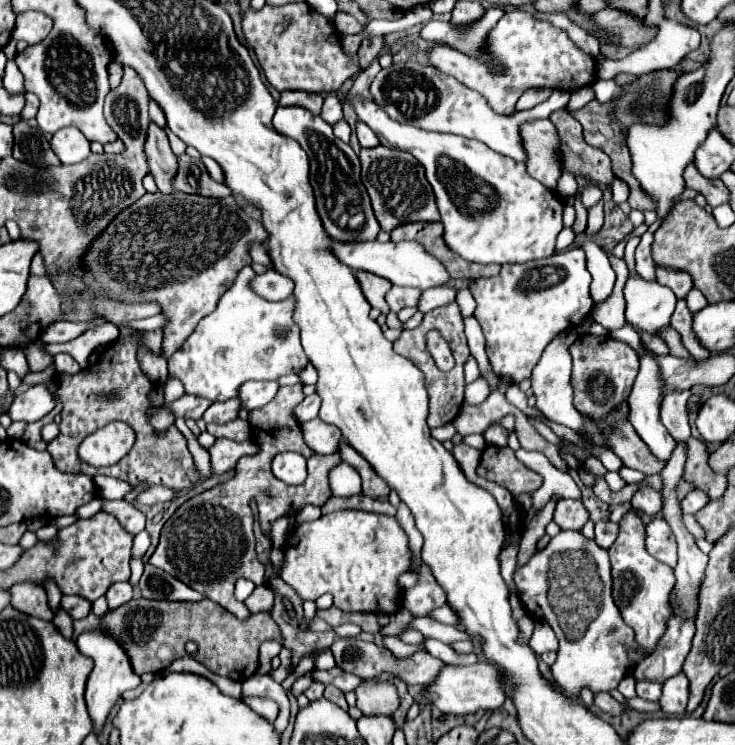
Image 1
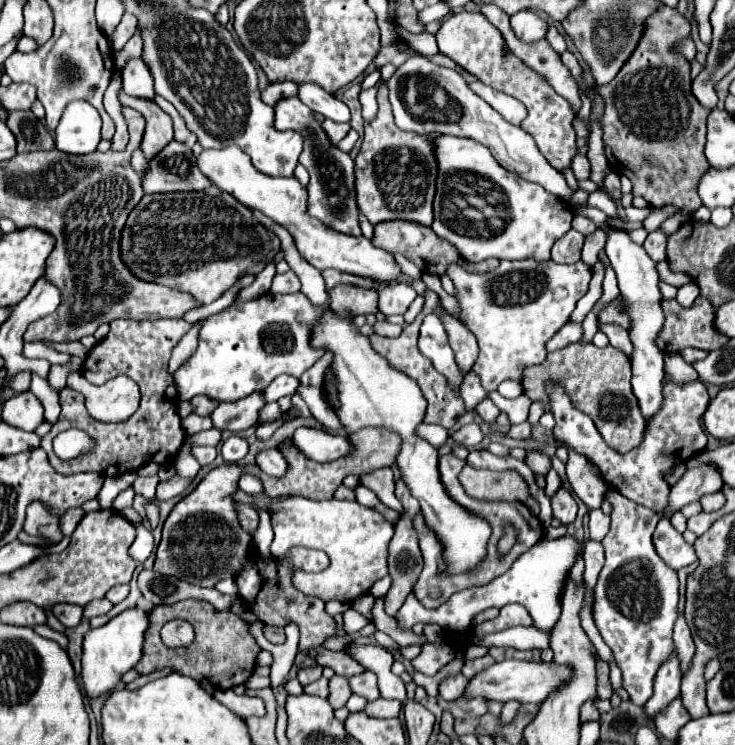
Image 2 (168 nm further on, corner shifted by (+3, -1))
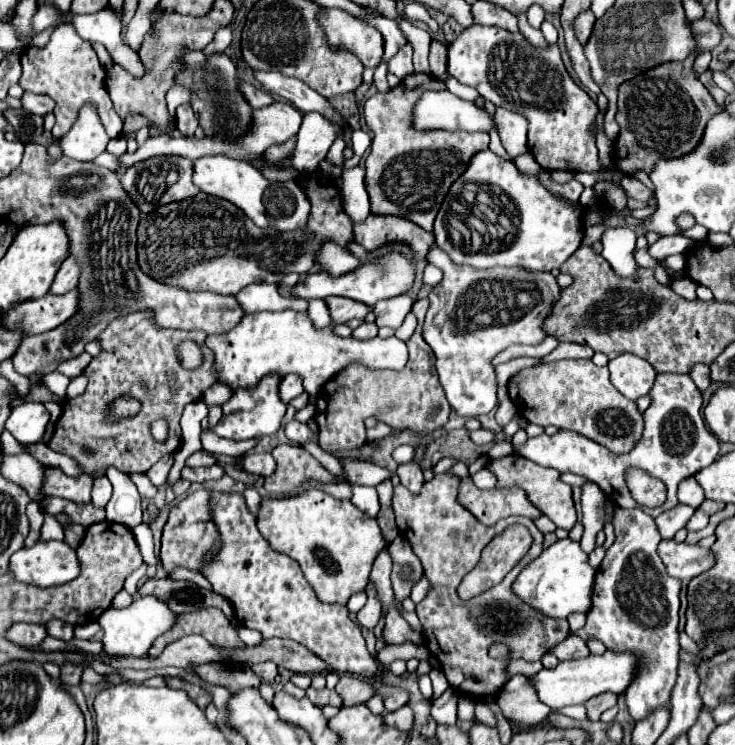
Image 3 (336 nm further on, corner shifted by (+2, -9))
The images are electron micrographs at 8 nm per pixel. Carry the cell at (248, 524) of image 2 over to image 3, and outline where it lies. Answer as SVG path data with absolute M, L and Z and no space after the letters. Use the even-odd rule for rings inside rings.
M211 491L209 509L219 531L221 549L203 563L201 573L213 591L233 605L235 619L243 627L257 629L265 639L279 637L301 643L337 673L377 679L377 665L365 647L361 627L349 619L347 607L327 605L317 599L299 563L285 553L273 551L263 539L257 529L257 517L245 505L245 497L239 493Z

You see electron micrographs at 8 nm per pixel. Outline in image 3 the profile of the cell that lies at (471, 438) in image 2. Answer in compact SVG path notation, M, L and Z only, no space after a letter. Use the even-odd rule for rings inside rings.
M439 247L429 249L427 261L443 271L443 281L429 293L429 311L423 325L423 337L435 353L439 383L457 415L489 413L499 403L491 359L513 343L539 345L545 339L541 323L561 287L551 273L533 273L521 267L473 269L455 265Z

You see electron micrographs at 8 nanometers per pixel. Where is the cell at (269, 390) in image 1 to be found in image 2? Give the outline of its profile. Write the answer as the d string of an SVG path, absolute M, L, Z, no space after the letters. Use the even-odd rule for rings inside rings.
M280 375L280 377L276 377L264 391L262 391L262 395L264 395L264 399L270 403L270 401L278 401L280 397L286 397L286 395L292 395L292 393L296 393L296 387L298 387L298 379L292 379L292 377L288 377L288 375Z

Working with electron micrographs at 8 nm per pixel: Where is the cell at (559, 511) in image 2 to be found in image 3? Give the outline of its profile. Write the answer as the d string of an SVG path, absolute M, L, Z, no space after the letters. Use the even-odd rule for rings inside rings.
M517 453L505 455L501 459L491 459L487 463L487 469L497 477L497 489L505 489L505 487L521 487L527 493L527 487L533 487L533 491L529 493L529 501L543 513L547 515L557 527L561 529L571 529L577 521L577 513L575 513L575 505L573 505L573 493L571 487L565 485L559 479L559 473L547 467L541 467Z

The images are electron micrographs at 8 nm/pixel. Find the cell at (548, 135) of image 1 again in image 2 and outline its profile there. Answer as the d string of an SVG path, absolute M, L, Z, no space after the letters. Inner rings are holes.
M458 11L452 13L450 19L442 23L442 27L436 33L438 49L440 53L454 59L458 65L462 65L468 73L478 77L482 83L494 87L496 91L508 93L524 107L528 109L528 117L520 123L520 127L532 135L536 141L540 153L546 157L546 161L556 169L564 171L570 167L572 157L576 153L576 133L572 129L574 115L566 103L540 75L536 75L532 69L528 69L520 59L516 59L512 53L504 57L504 39L502 33L486 19L486 15L478 11Z

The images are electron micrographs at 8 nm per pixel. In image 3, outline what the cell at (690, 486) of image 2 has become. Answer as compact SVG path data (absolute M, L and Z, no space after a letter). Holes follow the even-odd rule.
M679 505L675 507L673 511L667 511L667 513L661 513L657 519L655 519L655 525L657 525L657 531L663 539L673 539L673 535L683 529L689 521L689 517L693 515L693 507L685 507L685 505Z

